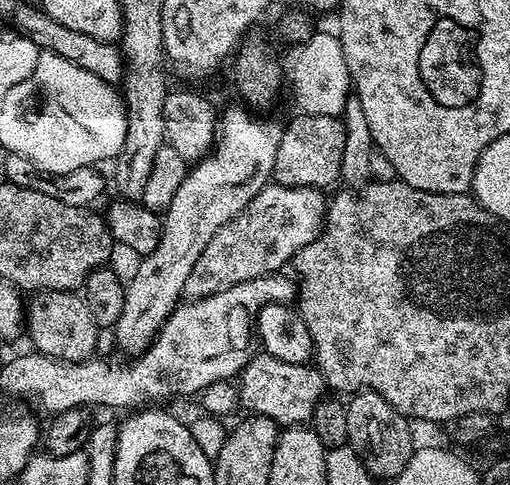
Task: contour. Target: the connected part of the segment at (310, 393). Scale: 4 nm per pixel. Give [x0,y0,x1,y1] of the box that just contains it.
[238,351,326,427]

